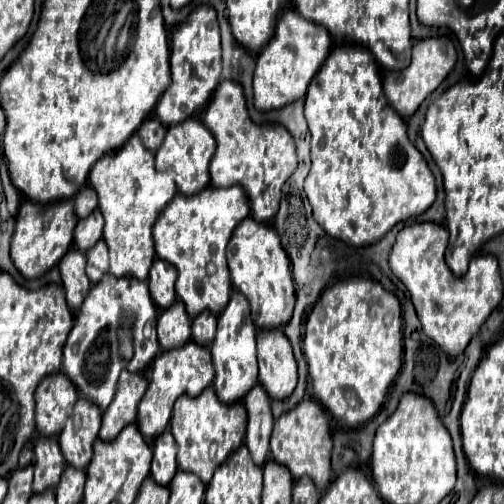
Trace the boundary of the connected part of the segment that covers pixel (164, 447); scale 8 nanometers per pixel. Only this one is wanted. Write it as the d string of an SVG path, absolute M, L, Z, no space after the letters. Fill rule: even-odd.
M166 429L158 437L158 441L154 441L152 451L154 451L154 459L152 459L150 477L158 485L166 487L172 481L174 473L178 471L178 465L176 465L176 441L174 441L170 429Z

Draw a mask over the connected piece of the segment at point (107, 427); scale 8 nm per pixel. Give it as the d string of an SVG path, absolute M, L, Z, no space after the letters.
M122 373L122 381L118 387L118 393L112 401L112 405L102 415L102 429L100 439L112 441L118 437L118 433L134 423L136 419L136 407L140 399L146 393L146 377L142 373Z

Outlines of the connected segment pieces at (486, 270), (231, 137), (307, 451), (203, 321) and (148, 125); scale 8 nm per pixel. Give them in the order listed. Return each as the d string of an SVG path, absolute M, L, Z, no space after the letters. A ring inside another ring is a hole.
M416 223L404 227L390 253L392 273L406 285L424 333L450 357L458 357L478 333L492 309L502 299L498 261L492 255L476 255L464 277L454 277L444 261L446 227L438 223Z
M222 81L214 91L204 115L204 125L216 139L216 153L210 161L210 185L242 185L252 205L254 221L268 223L278 211L282 185L294 173L296 147L290 133L280 125L256 125L250 121L244 91L236 81Z
M304 399L296 409L284 413L274 425L270 437L270 455L278 465L288 467L294 481L308 477L314 481L318 493L322 493L322 489L326 489L326 485L332 481L332 471L330 471L332 437L324 409L312 399Z
M208 311L198 315L196 321L192 321L192 341L194 343L208 347L214 341L214 335L216 335L216 317L210 315Z
M146 119L138 129L138 137L142 145L146 149L152 149L152 153L156 153L156 149L162 145L164 135L166 135L166 127L158 119Z

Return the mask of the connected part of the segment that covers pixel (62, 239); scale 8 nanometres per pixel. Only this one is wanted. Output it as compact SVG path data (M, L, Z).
M24 201L16 215L16 229L14 229L12 245L10 245L10 257L16 269L26 279L36 279L44 275L46 271L50 271L64 257L64 253L72 247L72 235L74 235L76 223L78 223L78 217L74 213L72 201L54 203L42 211L34 203Z

